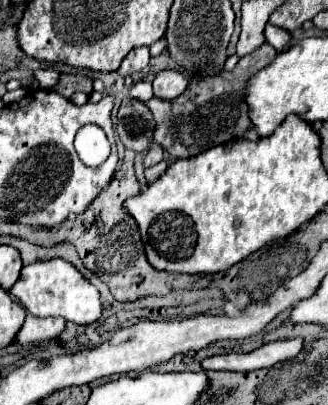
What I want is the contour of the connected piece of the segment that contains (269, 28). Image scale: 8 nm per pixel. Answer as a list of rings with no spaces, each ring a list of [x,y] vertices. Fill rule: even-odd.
[[[270,23],[266,25],[264,35],[266,35],[266,41],[268,41],[274,49],[278,49],[278,51],[284,51],[284,49],[288,47],[288,43],[290,43],[290,33],[284,31],[284,29],[280,29],[280,27],[274,27],[274,25],[270,25]]]

